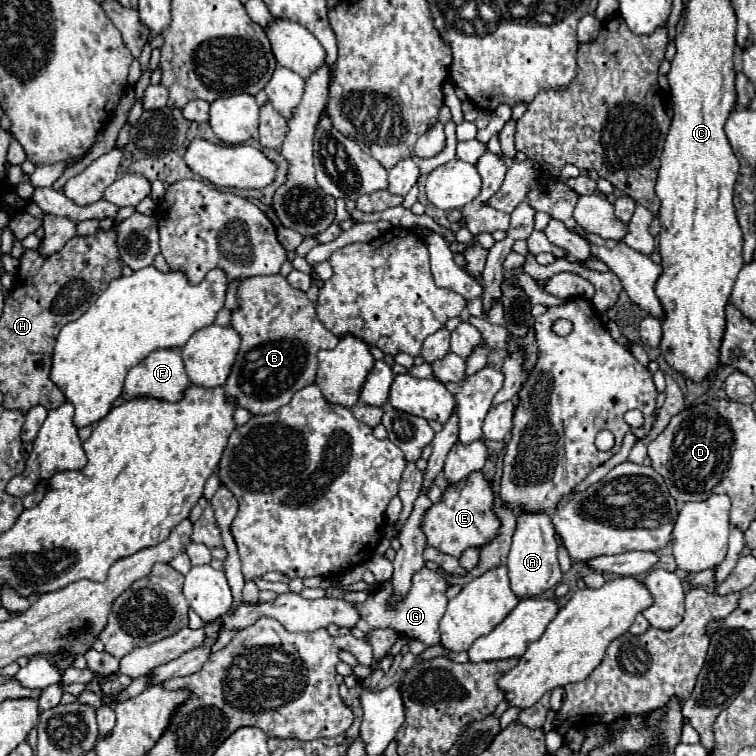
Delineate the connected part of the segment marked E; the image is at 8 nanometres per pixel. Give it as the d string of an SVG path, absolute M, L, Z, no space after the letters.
M473 473L465 481L449 485L443 493L443 501L433 505L423 519L427 543L453 557L459 557L467 547L481 547L489 543L499 533L499 519L495 517L491 507L493 491L489 483L483 479L483 473Z

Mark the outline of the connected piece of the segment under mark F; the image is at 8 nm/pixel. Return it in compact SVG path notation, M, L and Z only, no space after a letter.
M159 349L127 373L121 397L127 401L151 397L175 403L183 399L183 391L187 387L189 377L185 373L179 351Z

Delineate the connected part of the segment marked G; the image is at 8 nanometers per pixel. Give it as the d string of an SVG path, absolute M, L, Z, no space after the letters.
M421 567L413 575L411 589L401 601L389 603L389 597L393 595L393 585L391 585L391 579L387 579L385 583L377 587L377 591L371 591L363 603L355 603L355 607L357 611L361 611L361 619L365 619L371 629L393 629L397 635L419 639L425 645L435 645L441 641L439 619L443 617L445 607L447 607L447 589L449 589L449 583L439 571Z

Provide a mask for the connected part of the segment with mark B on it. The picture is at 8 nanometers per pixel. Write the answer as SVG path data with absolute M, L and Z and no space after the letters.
M283 275L245 279L239 285L237 301L239 301L239 309L231 313L231 327L241 335L241 349L237 353L237 361L223 389L229 399L235 399L237 407L243 407L253 415L273 413L279 407L287 405L297 391L315 383L317 353L321 349L333 349L339 343L339 339L323 327L323 323L315 313L315 303L309 301L305 291L291 287Z

